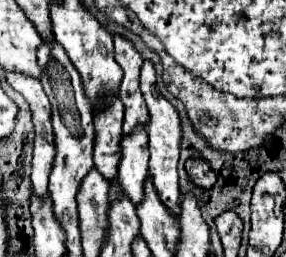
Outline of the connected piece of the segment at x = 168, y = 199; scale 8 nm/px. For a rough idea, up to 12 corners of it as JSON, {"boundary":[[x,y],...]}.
{"boundary":[[141,68],[149,108],[149,172],[163,204],[179,216],[181,120]]}

